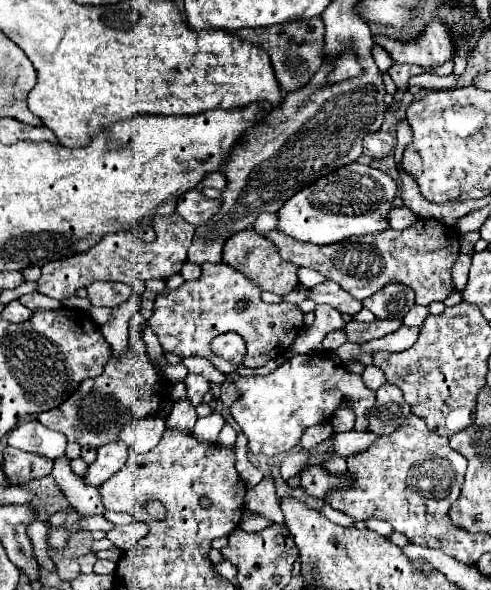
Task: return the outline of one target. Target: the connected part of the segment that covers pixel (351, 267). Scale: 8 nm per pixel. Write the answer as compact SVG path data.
M418 220L416 226L406 230L386 230L382 234L346 238L332 246L296 242L296 238L280 234L280 230L272 230L264 236L274 242L278 254L286 262L320 272L358 300L372 296L388 282L408 284L416 292L416 304L422 306L428 306L434 300L442 302L454 292L452 266L460 254L460 234L452 226L444 228L438 220Z

